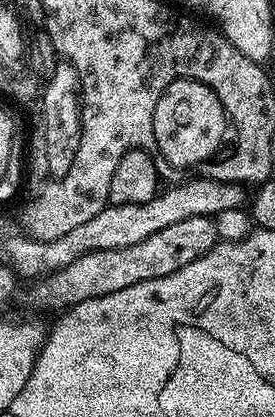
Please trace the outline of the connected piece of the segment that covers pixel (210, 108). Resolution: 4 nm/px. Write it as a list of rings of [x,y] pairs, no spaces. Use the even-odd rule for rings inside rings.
[[[185,77],[167,86],[152,115],[154,147],[175,168],[189,168],[209,159],[228,130],[229,119],[218,96],[205,83]]]

